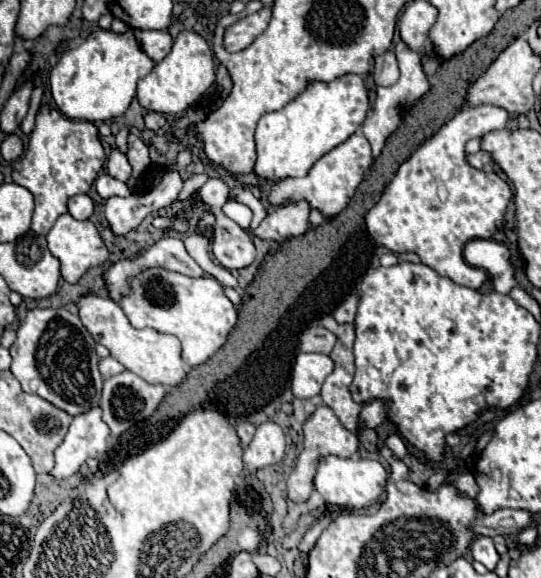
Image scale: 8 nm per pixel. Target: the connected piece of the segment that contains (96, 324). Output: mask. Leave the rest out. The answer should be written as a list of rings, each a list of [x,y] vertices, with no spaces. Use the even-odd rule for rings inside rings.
[[[87,293],[77,301],[79,319],[91,333],[91,337],[105,345],[111,351],[111,357],[115,357],[125,369],[137,373],[147,383],[161,383],[161,385],[179,385],[185,375],[187,367],[181,361],[181,345],[177,337],[159,333],[155,329],[135,329],[123,309],[107,295]]]

